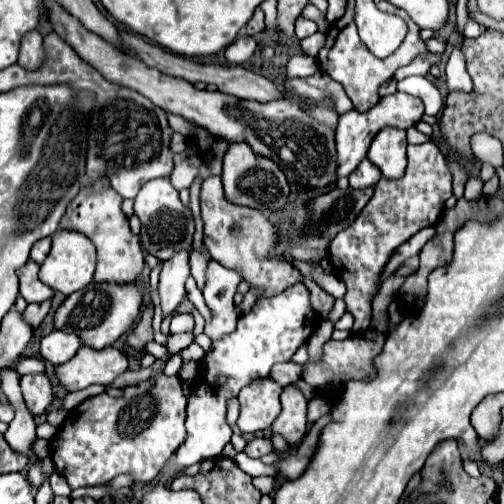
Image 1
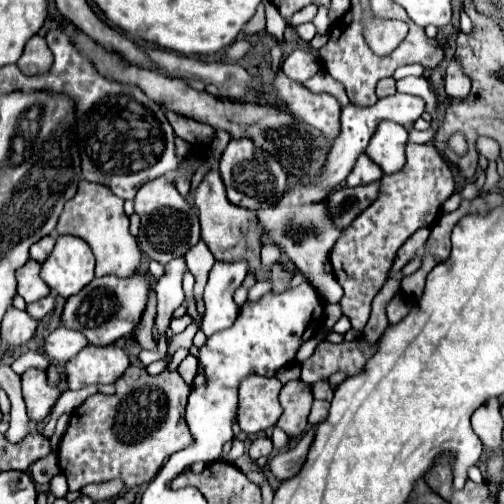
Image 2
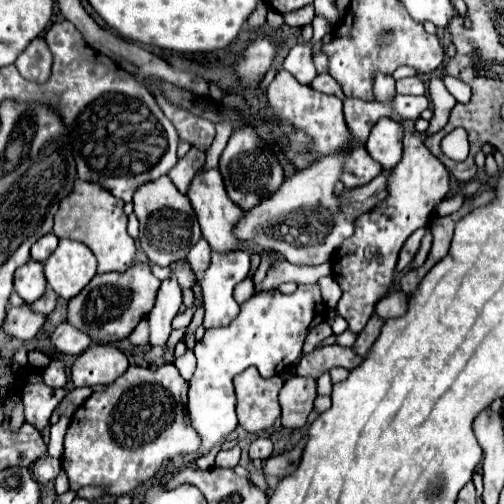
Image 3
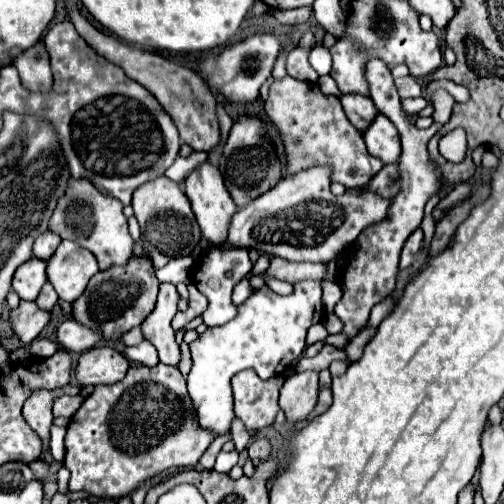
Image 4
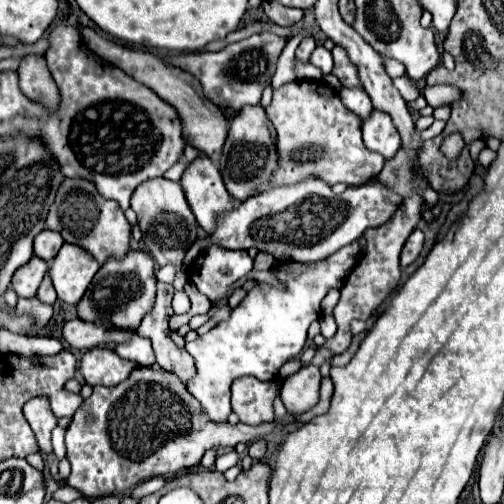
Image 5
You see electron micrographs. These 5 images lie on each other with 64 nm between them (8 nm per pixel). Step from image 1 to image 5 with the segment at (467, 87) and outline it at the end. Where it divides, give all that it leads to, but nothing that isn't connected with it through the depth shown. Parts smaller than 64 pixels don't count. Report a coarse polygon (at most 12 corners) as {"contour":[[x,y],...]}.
{"contour":[[450,84],[426,86],[424,98],[432,108],[462,98]]}

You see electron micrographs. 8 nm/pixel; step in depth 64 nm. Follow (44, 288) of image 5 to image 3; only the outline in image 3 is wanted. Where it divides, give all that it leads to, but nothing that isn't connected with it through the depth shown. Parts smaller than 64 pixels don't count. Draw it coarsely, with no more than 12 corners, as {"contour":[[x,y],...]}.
{"contour":[[48,288],[42,298],[30,304],[34,312],[48,316],[56,306],[54,290]]}

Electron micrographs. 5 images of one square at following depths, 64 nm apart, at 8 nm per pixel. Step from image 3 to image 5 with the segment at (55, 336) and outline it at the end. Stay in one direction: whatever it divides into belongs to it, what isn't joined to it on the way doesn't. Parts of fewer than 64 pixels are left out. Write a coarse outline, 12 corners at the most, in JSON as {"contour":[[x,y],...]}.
{"contour":[[80,318],[64,324],[70,348],[90,350],[124,342],[130,332],[108,330]]}

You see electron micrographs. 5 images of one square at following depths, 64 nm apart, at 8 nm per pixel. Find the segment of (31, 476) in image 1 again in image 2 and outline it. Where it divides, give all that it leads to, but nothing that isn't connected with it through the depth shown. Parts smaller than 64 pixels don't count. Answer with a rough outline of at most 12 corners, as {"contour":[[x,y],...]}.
{"contour":[[54,454],[36,460],[30,468],[32,480],[40,486],[60,474]]}

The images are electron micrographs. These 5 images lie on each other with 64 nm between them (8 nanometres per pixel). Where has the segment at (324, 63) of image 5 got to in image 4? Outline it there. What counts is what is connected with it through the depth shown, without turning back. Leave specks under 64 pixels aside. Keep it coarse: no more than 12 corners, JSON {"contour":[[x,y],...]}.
{"contour":[[314,48],[310,64],[318,74],[328,74],[332,66],[328,48]]}

